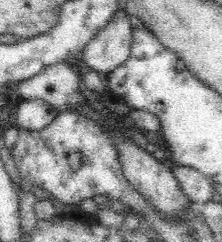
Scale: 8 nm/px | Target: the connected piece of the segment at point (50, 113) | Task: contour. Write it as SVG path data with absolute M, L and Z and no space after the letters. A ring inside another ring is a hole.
M22 100L16 109L16 123L20 131L38 132L50 125L60 112L44 100Z

